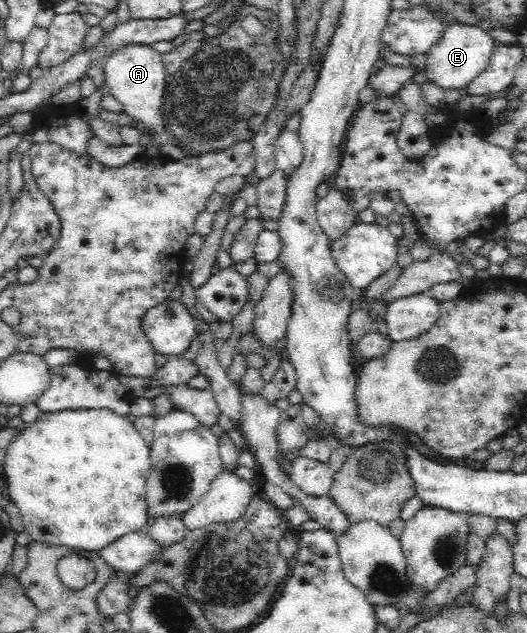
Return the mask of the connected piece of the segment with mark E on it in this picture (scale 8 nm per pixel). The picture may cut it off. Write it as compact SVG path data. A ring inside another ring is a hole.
M461 23L451 25L445 31L440 43L437 43L429 53L430 73L428 73L428 82L435 83L440 88L461 91L487 69L491 59L502 46L497 37L489 29L483 29L481 25Z

